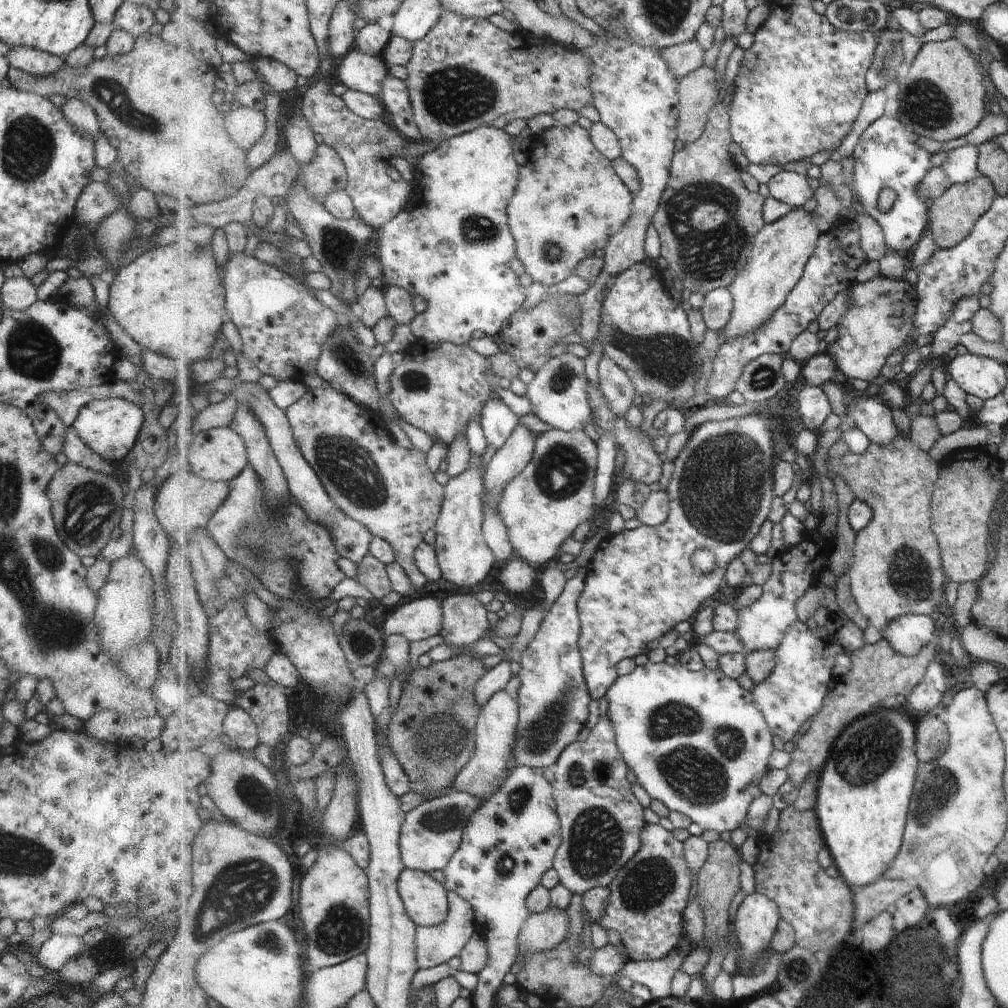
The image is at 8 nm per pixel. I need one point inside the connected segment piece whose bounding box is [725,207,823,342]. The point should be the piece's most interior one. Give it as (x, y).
(783, 249)

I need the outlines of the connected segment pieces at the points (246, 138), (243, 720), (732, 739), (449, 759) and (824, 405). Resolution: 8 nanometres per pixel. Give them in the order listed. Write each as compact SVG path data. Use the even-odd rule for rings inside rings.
M241 106L237 110L225 108L225 123L233 142L243 150L251 150L265 134L267 124L260 107Z
M233 707L224 721L225 737L239 749L253 752L259 743L259 728L253 718L239 707Z
M647 662L645 665L636 665L634 671L628 675L620 676L617 682L613 684L612 689L606 695L608 703L609 718L613 722L613 728L617 730L617 745L628 768L635 774L637 783L649 794L651 800L656 799L663 802L671 811L678 811L691 819L700 828L704 830L715 830L715 832L733 832L739 829L739 826L746 822L750 807L758 797L763 795L760 783L767 772L771 769L769 758L775 751L773 748L773 734L765 721L764 715L756 705L755 696L748 692L737 682L725 675L723 671L704 669L701 671L689 671L679 662L671 666L665 662L653 664Z
M457 655L447 661L434 662L427 668L416 668L409 684L404 686L401 702L391 718L389 742L399 764L402 764L409 776L412 792L423 794L425 798L432 800L444 796L455 784L461 770L472 761L472 756L476 753L476 727L483 708L477 704L476 685L489 672L481 658Z
M802 384L798 392L798 412L806 428L820 433L823 422L834 413L832 400L823 387Z

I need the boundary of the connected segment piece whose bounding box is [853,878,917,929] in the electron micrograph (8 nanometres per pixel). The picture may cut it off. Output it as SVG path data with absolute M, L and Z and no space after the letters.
M880 879L879 881L854 888L855 928L862 929L867 922L895 906L896 902L917 889L905 879Z

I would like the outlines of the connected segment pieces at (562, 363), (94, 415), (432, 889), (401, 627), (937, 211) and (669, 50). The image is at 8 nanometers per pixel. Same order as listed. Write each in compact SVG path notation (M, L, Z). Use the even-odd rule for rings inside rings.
M571 353L553 357L527 384L527 396L534 406L533 414L553 429L565 432L582 431L594 419L589 402L588 384L582 358Z
M105 398L90 401L81 406L72 429L77 437L103 460L121 460L131 450L142 426L143 414L139 406L121 398Z
M406 869L398 879L398 890L416 925L438 926L448 918L448 891L427 872Z
M433 596L406 599L384 621L383 634L405 636L407 642L427 640L440 635L443 628L443 608Z
M983 176L975 177L969 183L954 183L945 194L929 202L929 233L939 249L950 249L963 242L972 232L972 226L991 208L993 202L991 182Z
M695 41L661 49L660 55L678 79L691 74L705 62L705 49Z

